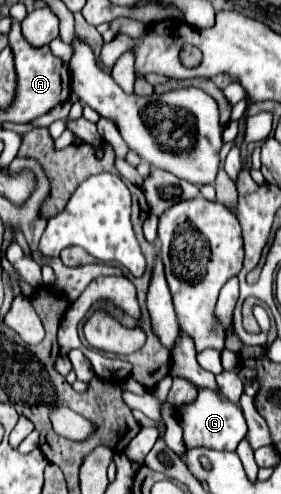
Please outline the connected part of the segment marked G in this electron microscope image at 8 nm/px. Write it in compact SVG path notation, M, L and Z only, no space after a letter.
M197 386L195 400L175 408L175 416L177 416L179 426L183 428L183 442L187 448L205 446L205 448L213 448L213 450L233 452L247 432L245 418L243 418L239 404L225 400L217 390L211 390L211 388Z

